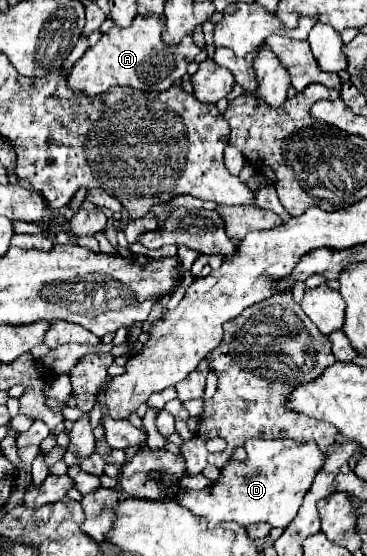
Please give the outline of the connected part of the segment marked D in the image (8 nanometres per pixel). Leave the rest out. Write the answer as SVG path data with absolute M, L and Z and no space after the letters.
M246 440L244 450L246 462L230 458L210 490L186 490L174 500L196 516L208 518L210 526L230 520L240 526L268 522L272 528L286 528L290 520L294 520L326 454L322 454L316 444L298 444L292 440Z

